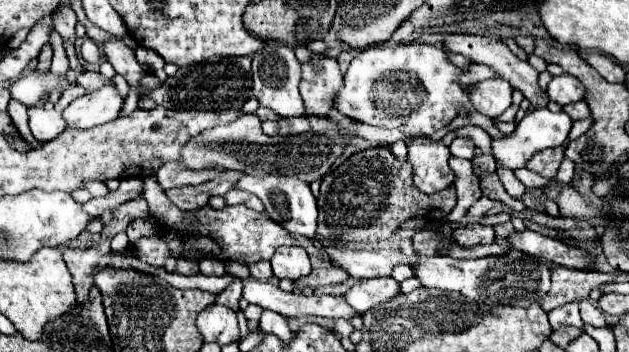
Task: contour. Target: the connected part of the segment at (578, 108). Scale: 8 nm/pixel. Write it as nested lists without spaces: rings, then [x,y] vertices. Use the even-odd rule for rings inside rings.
[[[579,101],[579,103],[569,103],[563,107],[563,111],[571,117],[571,121],[581,121],[581,119],[587,119],[591,113],[589,113],[589,107],[585,101]]]

